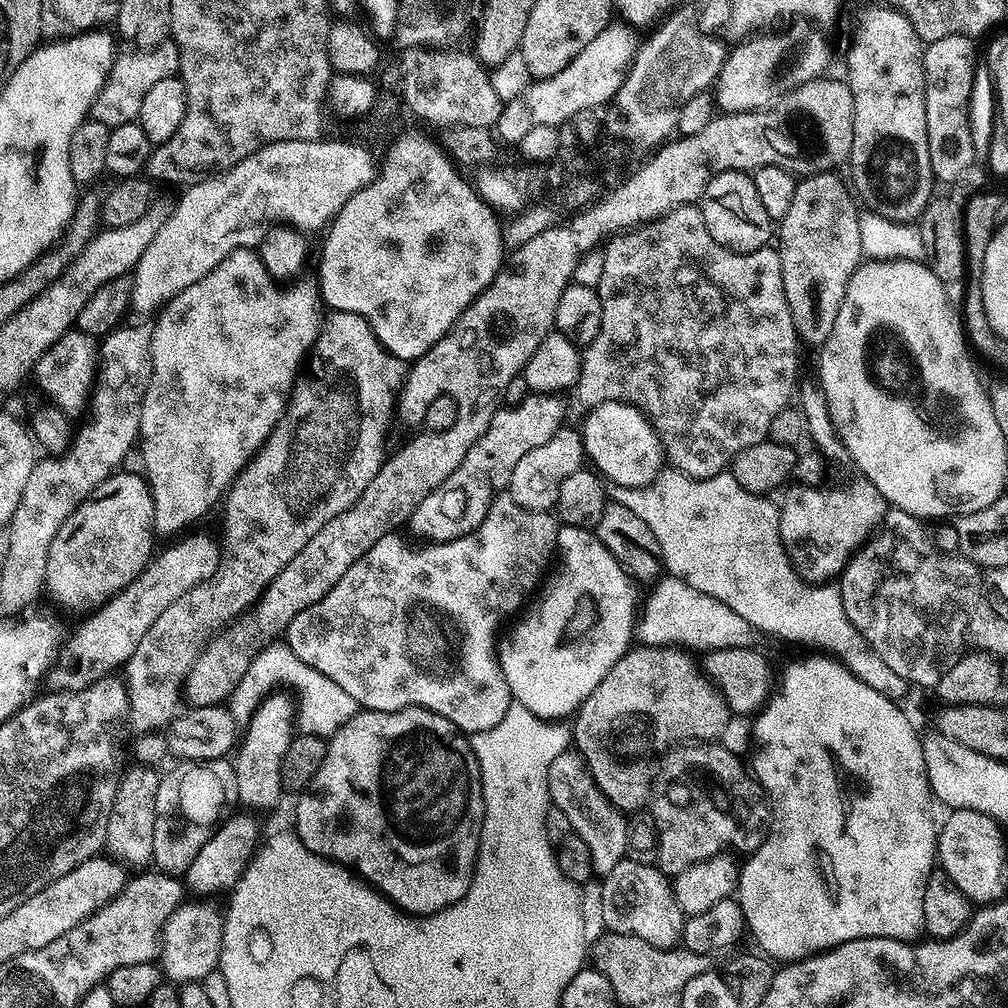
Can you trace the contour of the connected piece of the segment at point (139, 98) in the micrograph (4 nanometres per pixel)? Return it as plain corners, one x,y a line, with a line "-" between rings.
171,38
163,40
157,48
135,51
121,51
117,55
111,71
108,72
108,81
100,91
98,118
107,128
114,129
123,124
139,121
146,93
157,82
162,82
162,78
170,78
180,71
180,51

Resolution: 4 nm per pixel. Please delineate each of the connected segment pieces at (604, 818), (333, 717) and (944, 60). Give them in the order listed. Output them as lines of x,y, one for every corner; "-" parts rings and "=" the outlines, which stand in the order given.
569,750
551,763
548,797
551,805
562,810
569,819
573,835
586,842
586,850
590,850
592,859
592,870
597,877
608,876
610,870
614,870
614,866
618,866
618,862
629,855
627,819
603,795
579,753
=
272,642
269,648
264,648
253,655
246,674
242,674
242,682
232,691
226,707
232,713
237,725
247,725
253,713
265,696
269,695
277,686
287,686
289,689
300,688
300,700
298,696
298,724
304,732
317,734
331,734
342,727
350,718
354,718
358,711
358,705
338,682
330,682
318,670
306,666
293,652
288,649
287,643
=
947,36
946,38
938,38
931,41
924,49
924,110
926,116
926,138
928,139
928,150
930,152
930,166
932,167
932,175
937,181
940,180
944,186
951,186
958,178
958,174
962,174
962,170
966,170
966,166
970,166
977,159
976,144
972,141
972,120
968,117
968,107
972,104
972,83
976,80
976,48
971,39
966,36

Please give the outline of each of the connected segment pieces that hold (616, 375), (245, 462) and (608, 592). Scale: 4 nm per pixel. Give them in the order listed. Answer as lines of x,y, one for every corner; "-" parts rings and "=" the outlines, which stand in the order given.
683,204
681,208
670,210
666,215
659,216
657,220
652,220
625,234
617,234
607,241
606,247
608,249
604,252
604,265
600,268
600,284
595,285
597,294
602,298
602,326
598,330
598,338
594,338
594,342
590,342
583,349
580,377
574,395
588,408
596,408
599,404
611,406
614,402
634,406
647,416
656,433
660,435
667,463
675,471
692,476
695,480
717,476
731,465
733,458
739,452
746,450
746,446
754,446
758,442
767,440
770,422
774,422
778,410
787,408
793,403
796,375
800,372
802,341
796,335
794,318
786,302
779,251
775,247
765,246
753,252
732,252
726,246
714,242
714,238
710,238
710,230
706,230
706,222
696,204
=
255,251
232,252
217,268
210,270
210,274
206,274
206,278
194,282
194,286
186,286
186,290
182,290
173,300
168,301
159,313
160,318
156,324
154,323
152,328
152,379
148,382
148,389
142,402
138,452
144,455
142,472
154,498
152,526
157,537
172,535
175,537
177,534
191,529
193,527
191,524
195,520
202,519
216,503
217,507
237,477
249,467
253,457
269,443
270,437
277,431
275,428
276,423
280,420
280,415
283,412
285,415
286,409
289,407
290,397
293,395
294,385
297,383
296,371
299,370
304,355
307,352
309,355
313,351
316,339
320,337
321,305
318,303
317,293
313,289
312,292
308,288
298,288
294,292
279,292
276,287
278,287
277,283
266,270
263,259
=
569,524
561,526
556,535
556,552
558,553
558,559
555,561
555,564
557,563
556,573
552,577
549,575
543,581
538,595
527,605
526,611
519,617
521,620
508,633
506,633
507,631
503,633
502,639
498,644
498,659
502,674
506,678
509,690
512,692
513,701
526,706
526,710
530,710
535,716
541,716
543,720
559,721
564,717
562,715
568,713
571,715
576,709
579,709
580,703
588,697
590,690
594,690
594,686
598,686
598,682
602,682
602,678
606,678
606,674
614,666
614,662
621,660
625,652
629,651
630,645
634,640
634,625
638,620
638,600
636,604
637,585
632,577
624,571
624,567
614,558
614,554
610,554
610,550
606,550
606,546
597,538
595,531
579,528
578,526
570,526

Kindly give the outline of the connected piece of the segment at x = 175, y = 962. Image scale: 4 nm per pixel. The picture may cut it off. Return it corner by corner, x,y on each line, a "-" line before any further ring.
208,898
193,899
193,904
189,902
181,903
180,907
170,914
170,918
164,927
162,937
162,972
169,981
179,982
181,985
192,981
202,982
208,974
217,971
220,966
220,951
223,948
223,928
225,913
215,908
213,901

